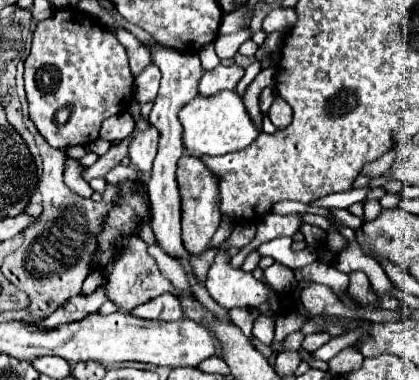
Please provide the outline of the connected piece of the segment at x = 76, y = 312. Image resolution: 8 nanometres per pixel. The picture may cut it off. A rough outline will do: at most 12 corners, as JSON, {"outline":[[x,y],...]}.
{"outline":[[105,286],[91,296],[73,296],[37,328],[77,322],[107,302]]}

